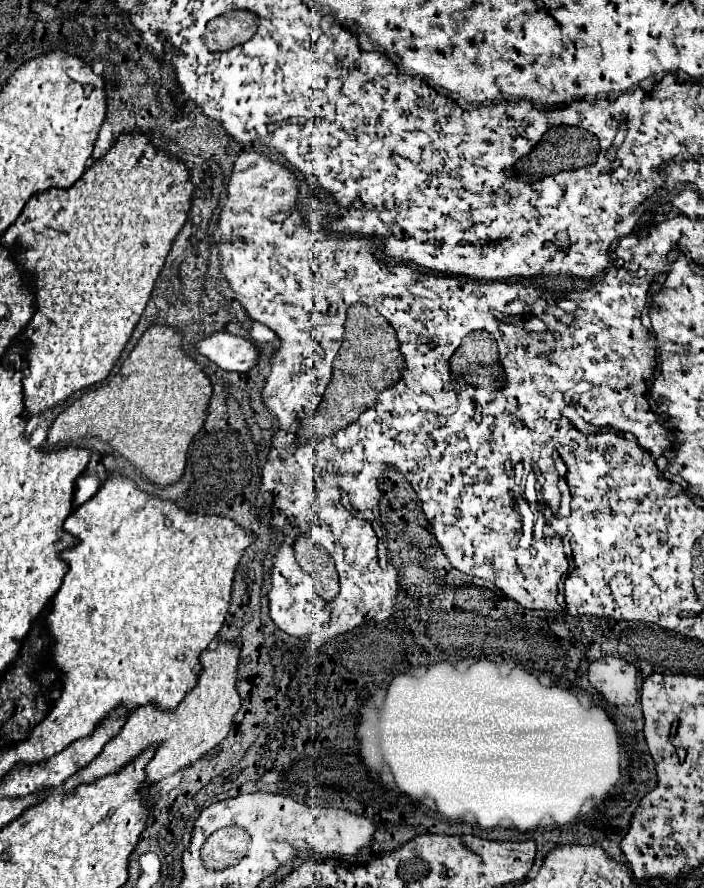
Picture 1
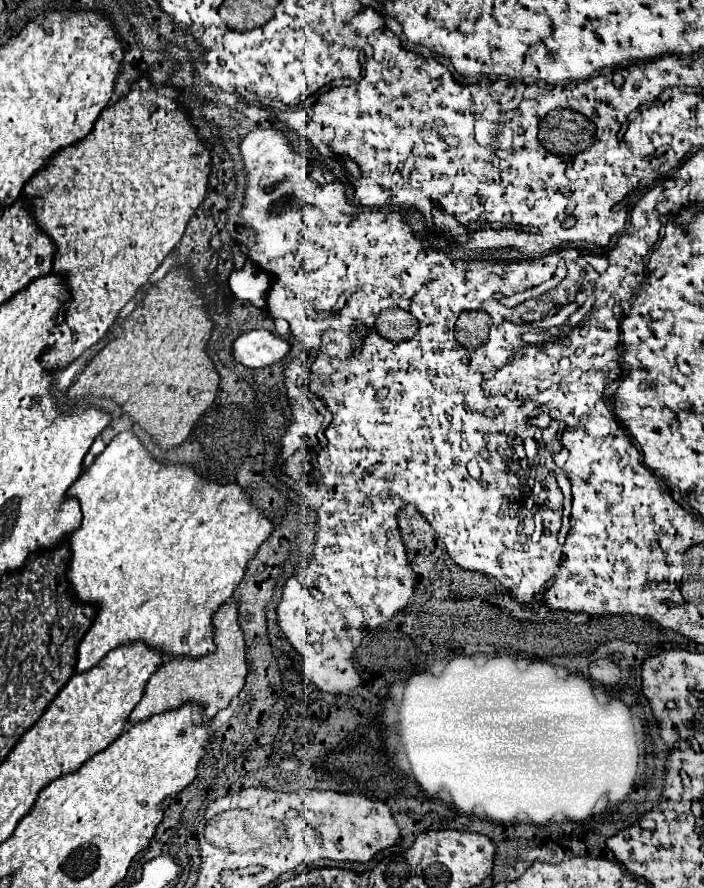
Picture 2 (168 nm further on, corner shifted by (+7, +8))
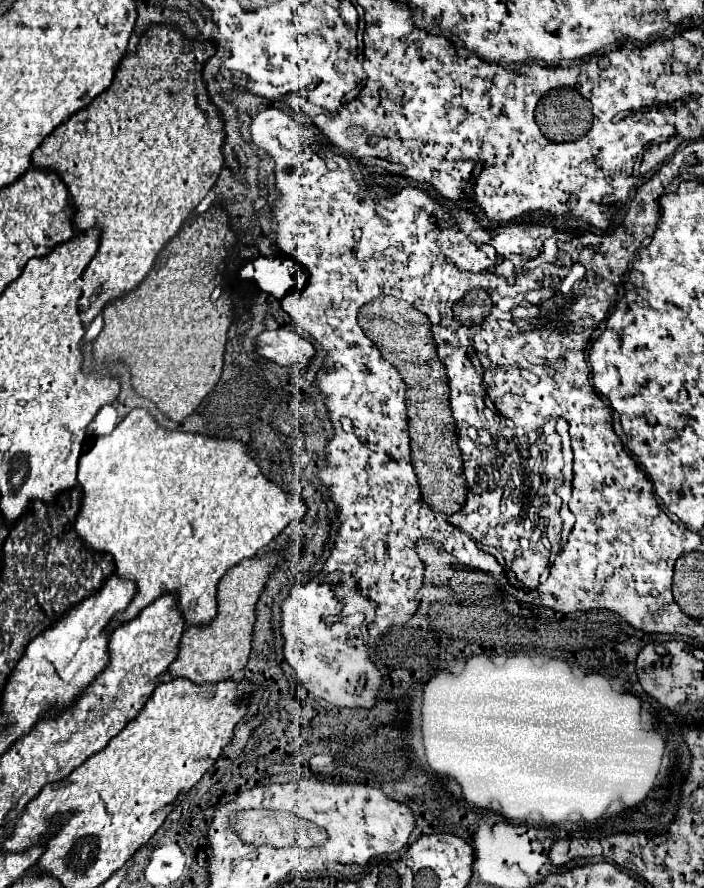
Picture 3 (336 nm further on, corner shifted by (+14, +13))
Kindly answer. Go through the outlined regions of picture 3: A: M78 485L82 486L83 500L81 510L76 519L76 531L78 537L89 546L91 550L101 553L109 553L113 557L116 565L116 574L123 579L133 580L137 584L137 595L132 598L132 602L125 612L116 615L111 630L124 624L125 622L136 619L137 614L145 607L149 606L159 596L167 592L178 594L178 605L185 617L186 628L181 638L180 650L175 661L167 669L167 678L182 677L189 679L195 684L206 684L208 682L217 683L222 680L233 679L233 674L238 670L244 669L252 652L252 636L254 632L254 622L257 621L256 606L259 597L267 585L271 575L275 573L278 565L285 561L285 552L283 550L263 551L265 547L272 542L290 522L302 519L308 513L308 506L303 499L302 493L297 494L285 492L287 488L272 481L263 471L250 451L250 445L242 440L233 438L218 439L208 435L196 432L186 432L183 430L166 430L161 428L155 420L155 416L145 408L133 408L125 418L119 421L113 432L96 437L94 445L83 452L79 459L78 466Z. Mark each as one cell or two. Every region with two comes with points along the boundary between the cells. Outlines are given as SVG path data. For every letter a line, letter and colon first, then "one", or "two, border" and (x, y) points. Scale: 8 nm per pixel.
A: two, border (263, 551), (239, 561), (219, 579), (215, 593), (216, 613), (207, 622), (186, 625)

